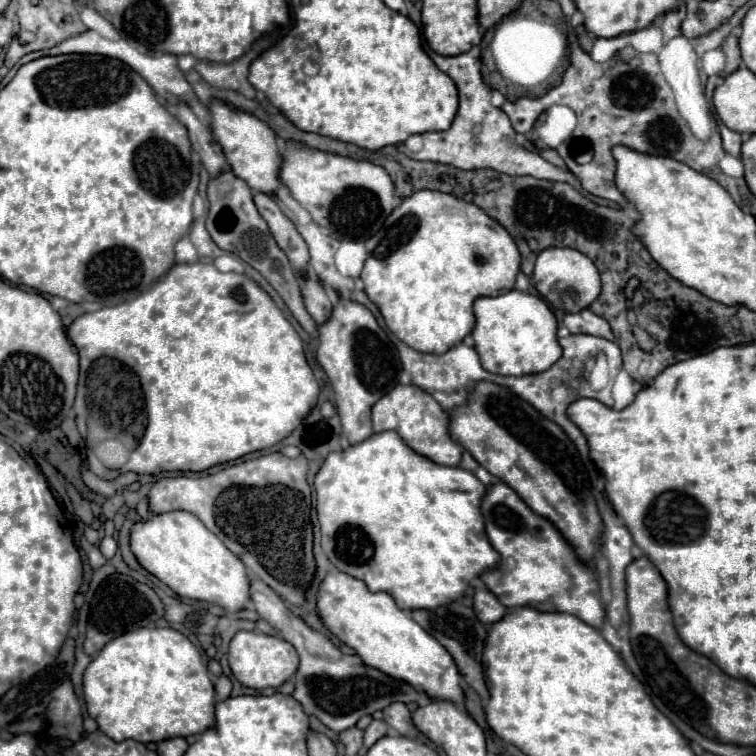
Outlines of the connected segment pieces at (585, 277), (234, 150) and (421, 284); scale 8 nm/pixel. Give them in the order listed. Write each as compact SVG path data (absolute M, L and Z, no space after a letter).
M545 248L537 260L535 260L535 270L531 276L533 286L537 292L557 310L563 310L567 314L571 312L581 312L587 308L601 292L601 280L599 272L585 254L573 248Z
M213 100L209 110L213 118L213 136L221 144L231 170L241 180L245 180L251 190L263 192L263 194L275 194L275 190L281 186L279 168L283 162L283 156L277 146L277 134L253 114L235 110L225 102Z
M419 190L411 198L401 200L383 228L365 242L365 248L367 260L361 272L365 294L379 306L387 328L417 352L443 354L461 342L475 326L475 298L511 290L521 264L519 250L507 230L493 222L481 208L451 194L431 190Z

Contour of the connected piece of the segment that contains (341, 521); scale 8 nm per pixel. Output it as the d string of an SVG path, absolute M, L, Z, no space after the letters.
M381 432L381 434L373 434L371 438L363 440L359 446L351 446L345 452L331 452L327 456L327 460L323 462L321 470L315 476L315 490L317 490L317 516L319 516L319 524L321 524L321 546L327 554L327 558L331 560L331 564L339 570L345 572L353 578L359 578L367 584L367 588L371 592L387 592L395 598L397 606L403 610L419 610L419 608L439 608L443 604L449 604L453 600L459 600L465 596L469 584L479 578L483 572L495 568L499 564L499 552L495 552L495 548L491 546L491 542L487 540L485 528L483 528L483 514L481 514L481 500L487 492L485 484L469 470L463 468L451 468L451 466L441 466L435 464L433 460L427 460L425 456L419 456L415 450L407 448L407 444L403 444L403 438L397 432Z

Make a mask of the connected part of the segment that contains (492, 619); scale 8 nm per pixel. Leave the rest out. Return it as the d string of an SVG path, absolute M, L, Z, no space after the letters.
M475 590L473 610L479 616L479 620L487 626L499 622L507 614L507 608L503 604L499 604L499 600L487 590Z

